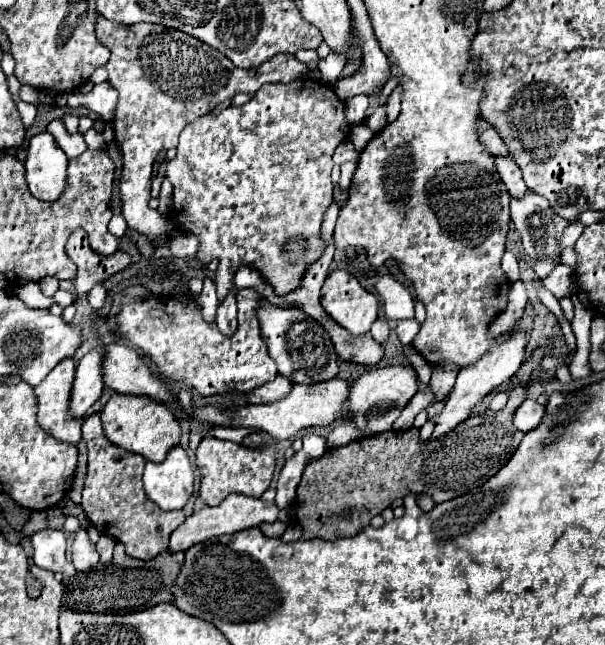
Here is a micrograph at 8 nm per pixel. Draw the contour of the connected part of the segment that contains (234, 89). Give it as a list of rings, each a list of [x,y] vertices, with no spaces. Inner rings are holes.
[[[105,16],[97,18],[95,24],[95,34],[97,40],[111,50],[111,58],[103,66],[109,72],[109,84],[119,92],[117,100],[117,110],[113,118],[113,132],[115,132],[115,142],[123,152],[123,174],[121,174],[121,200],[123,200],[123,218],[127,220],[127,226],[141,232],[147,238],[167,234],[167,218],[161,216],[159,212],[153,212],[149,208],[149,190],[151,190],[151,170],[155,156],[165,150],[165,146],[175,148],[181,130],[191,124],[195,118],[209,114],[217,104],[233,98],[233,94],[255,94],[263,84],[269,82],[293,82],[301,76],[309,74],[307,64],[299,62],[293,54],[277,54],[265,66],[243,70],[237,68],[227,56],[223,56],[219,50],[211,48],[209,44],[181,32],[173,30],[161,24],[133,24],[133,26],[123,26],[117,22],[107,20]]]

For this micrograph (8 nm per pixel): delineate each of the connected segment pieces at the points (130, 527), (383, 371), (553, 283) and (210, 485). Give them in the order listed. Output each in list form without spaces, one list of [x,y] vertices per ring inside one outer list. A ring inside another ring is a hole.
[[[91,414],[83,420],[83,440],[89,448],[89,464],[81,500],[87,518],[101,534],[119,540],[125,546],[127,556],[153,560],[167,548],[169,534],[185,520],[185,514],[181,510],[165,512],[145,496],[141,482],[145,458],[111,444],[101,430],[99,414]]]
[[[387,366],[387,368],[365,370],[361,376],[357,376],[351,382],[349,400],[347,400],[349,414],[345,414],[341,422],[351,424],[363,432],[367,430],[371,434],[387,432],[391,430],[391,424],[395,422],[395,418],[401,414],[403,406],[413,398],[415,392],[417,392],[417,376],[407,366]]]
[[[559,264],[559,266],[545,278],[545,288],[549,288],[555,296],[567,296],[569,290],[575,290],[571,268],[565,266],[565,264]]]
[[[211,436],[201,440],[195,454],[197,454],[199,474],[201,474],[199,498],[207,506],[217,506],[221,500],[227,498],[227,494],[233,494],[233,492],[259,498],[269,488],[276,465],[276,454],[271,449],[235,444],[235,442],[219,440]]]

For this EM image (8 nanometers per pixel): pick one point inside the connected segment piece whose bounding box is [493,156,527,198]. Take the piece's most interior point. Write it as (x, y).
(509, 171)

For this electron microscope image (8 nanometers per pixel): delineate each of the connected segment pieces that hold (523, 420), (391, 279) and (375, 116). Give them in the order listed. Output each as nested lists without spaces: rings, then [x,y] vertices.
[[[527,398],[513,414],[513,426],[521,432],[531,430],[541,422],[541,416],[544,415],[545,406],[540,405],[537,400]]]
[[[393,274],[378,276],[375,290],[385,320],[413,318],[413,296]]]
[[[381,104],[381,106],[365,120],[365,124],[367,124],[373,132],[377,132],[381,126],[385,126],[385,124],[387,124],[387,110],[385,110],[385,104]]]

